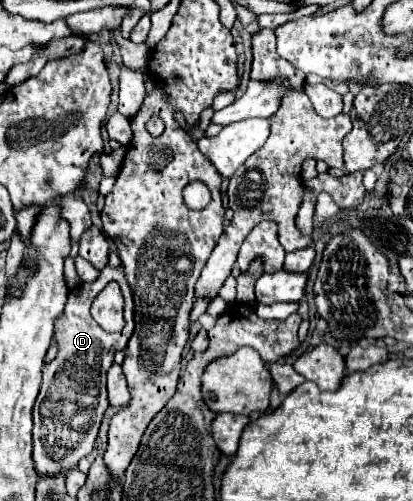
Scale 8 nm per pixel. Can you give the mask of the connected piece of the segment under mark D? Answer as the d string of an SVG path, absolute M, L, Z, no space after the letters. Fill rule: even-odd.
M106 266L92 283L78 284L70 290L62 316L54 324L54 340L58 344L56 358L44 366L44 378L40 394L36 398L34 416L34 464L40 476L54 476L54 472L66 472L86 456L96 442L96 434L102 416L108 408L106 372L114 364L114 354L124 350L134 332L134 302L130 286L124 278L124 268ZM108 282L118 282L126 300L126 326L118 334L104 332L98 322L90 320L90 304Z

